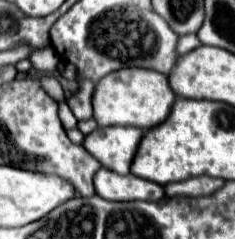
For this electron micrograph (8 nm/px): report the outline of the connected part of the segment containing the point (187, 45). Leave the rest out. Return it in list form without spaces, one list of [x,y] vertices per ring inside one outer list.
[[[186,34],[186,36],[182,36],[180,40],[178,40],[178,52],[180,54],[188,54],[188,52],[192,52],[196,46],[200,46],[202,42],[198,40],[198,36],[196,34]]]

